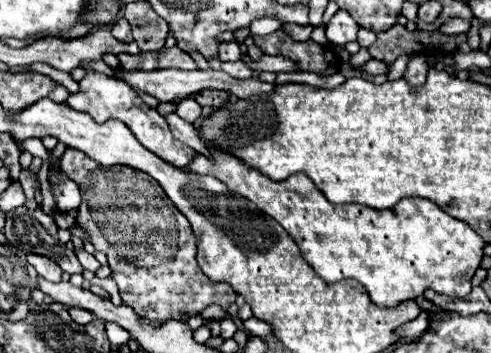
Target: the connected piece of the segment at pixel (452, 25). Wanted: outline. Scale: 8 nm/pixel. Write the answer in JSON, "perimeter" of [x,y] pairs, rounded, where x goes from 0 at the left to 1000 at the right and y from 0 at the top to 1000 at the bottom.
{"perimeter":[[[912,54],[900,65],[896,88],[908,93],[908,99],[933,99],[933,93],[953,93],[957,82],[957,59],[945,59],[945,54]]]}

